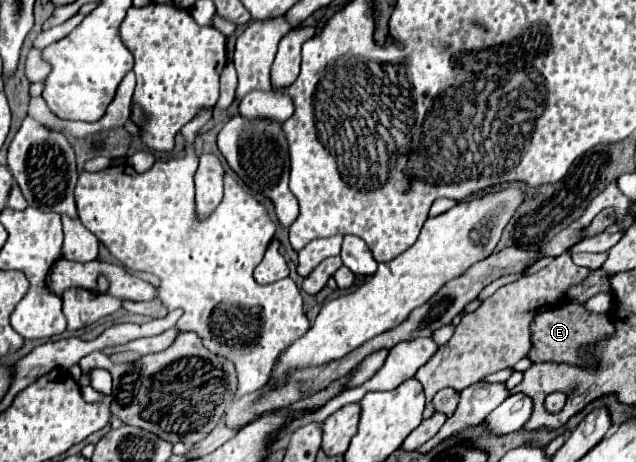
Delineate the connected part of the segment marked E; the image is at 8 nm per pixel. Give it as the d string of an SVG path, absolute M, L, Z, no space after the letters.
M571 302L553 310L547 310L539 314L533 320L531 326L533 332L533 348L529 352L529 358L533 362L569 362L569 364L579 364L577 350L581 346L591 346L595 340L609 336L613 332L613 322L609 320L607 314L593 314L587 312L581 304Z

